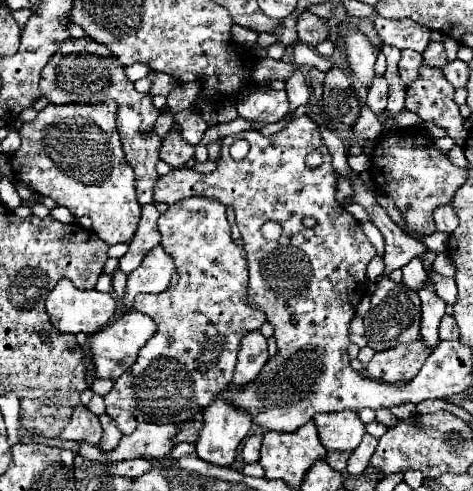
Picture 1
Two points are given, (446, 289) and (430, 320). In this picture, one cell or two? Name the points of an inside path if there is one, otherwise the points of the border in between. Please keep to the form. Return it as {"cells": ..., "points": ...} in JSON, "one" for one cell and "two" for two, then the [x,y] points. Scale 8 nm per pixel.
{"cells":"two","points":[[433,277],[436,293],[439,295],[439,298],[442,298],[445,301],[446,305]]}

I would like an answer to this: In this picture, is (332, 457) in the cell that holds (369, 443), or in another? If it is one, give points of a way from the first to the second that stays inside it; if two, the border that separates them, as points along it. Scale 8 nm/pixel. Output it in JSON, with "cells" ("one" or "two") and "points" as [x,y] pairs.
{"cells":"two","points":[[345,474],[347,460],[349,459],[350,453]]}

